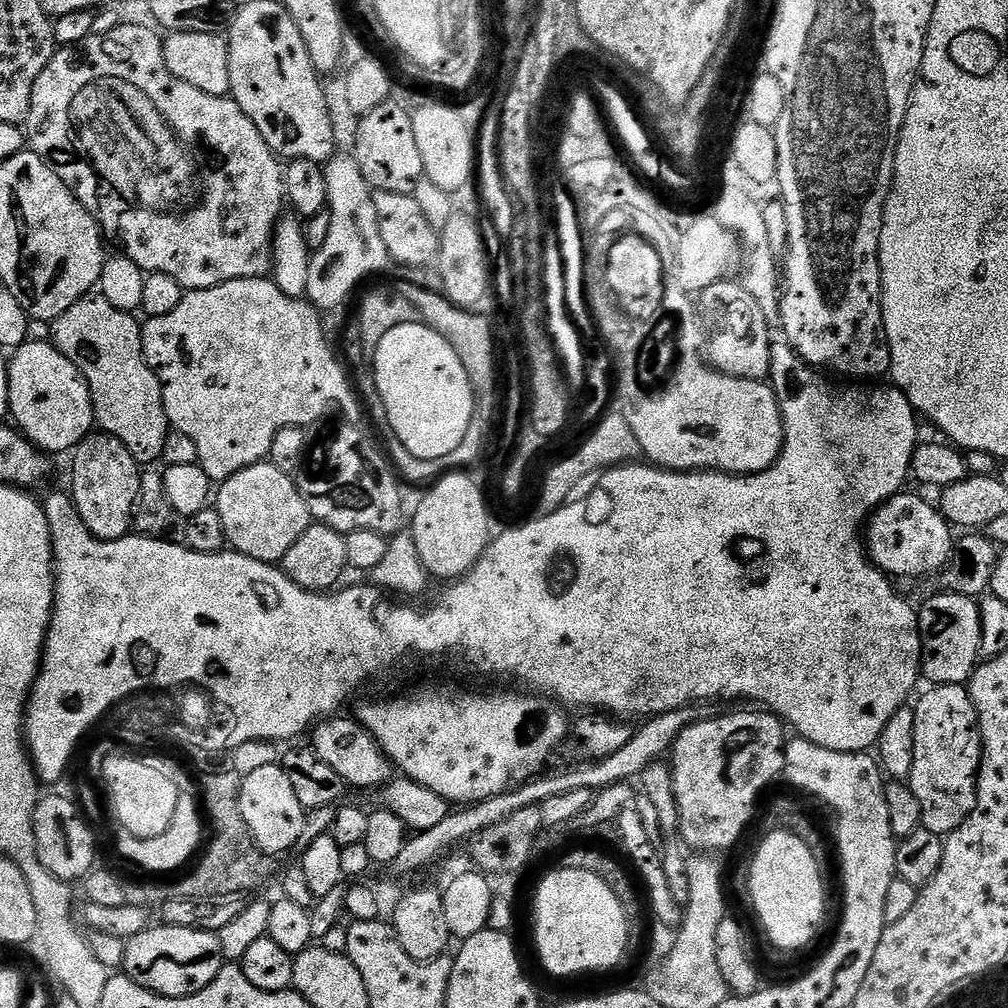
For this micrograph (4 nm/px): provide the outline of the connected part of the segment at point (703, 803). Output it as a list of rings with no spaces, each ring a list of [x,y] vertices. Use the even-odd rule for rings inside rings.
[[[767,711],[732,712],[722,714],[713,720],[699,720],[697,724],[686,726],[682,734],[672,743],[670,767],[673,778],[677,806],[680,816],[678,836],[689,849],[700,854],[720,854],[723,848],[732,848],[740,840],[744,827],[752,820],[752,811],[764,792],[764,787],[775,776],[784,771],[784,745],[786,725],[779,716]]]

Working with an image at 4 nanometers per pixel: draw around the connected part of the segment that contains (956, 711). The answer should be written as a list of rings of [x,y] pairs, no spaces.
[[[938,684],[929,687],[927,690],[929,692],[917,704],[914,704],[914,766],[910,768],[906,783],[911,788],[914,798],[918,798],[918,806],[922,806],[922,818],[920,819],[922,827],[942,838],[947,838],[958,826],[962,826],[962,822],[966,822],[966,818],[976,809],[976,783],[980,773],[980,759],[984,753],[984,745],[980,743],[980,723],[978,722],[976,707],[972,701],[972,695],[970,695],[965,685]]]

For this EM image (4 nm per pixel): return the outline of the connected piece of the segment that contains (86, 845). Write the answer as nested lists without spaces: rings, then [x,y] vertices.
[[[45,795],[36,804],[32,825],[38,858],[42,858],[42,866],[46,866],[50,874],[60,880],[80,882],[93,871],[97,863],[96,840],[92,837],[91,826],[84,821],[84,816],[76,809],[74,801],[67,800],[64,796]]]

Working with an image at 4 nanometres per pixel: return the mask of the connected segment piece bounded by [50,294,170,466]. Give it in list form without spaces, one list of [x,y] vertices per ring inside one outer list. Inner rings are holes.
[[[89,294],[66,314],[62,314],[58,319],[51,321],[52,334],[51,343],[56,349],[84,376],[84,381],[88,384],[88,389],[92,395],[92,409],[96,415],[95,427],[105,436],[118,438],[126,450],[135,458],[137,464],[141,466],[152,466],[160,460],[162,446],[166,446],[166,438],[170,431],[170,425],[166,418],[166,406],[164,405],[164,391],[160,385],[160,380],[154,374],[152,367],[146,362],[144,357],[144,347],[142,346],[142,324],[137,317],[130,312],[118,310],[111,302],[106,302],[106,298],[99,294]]]

